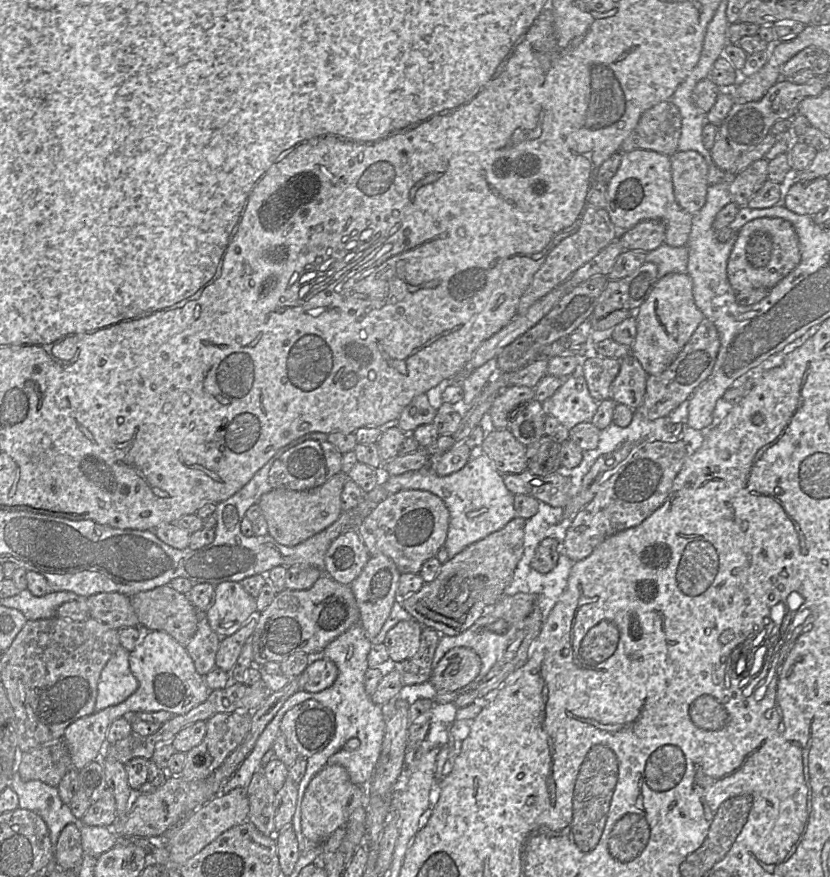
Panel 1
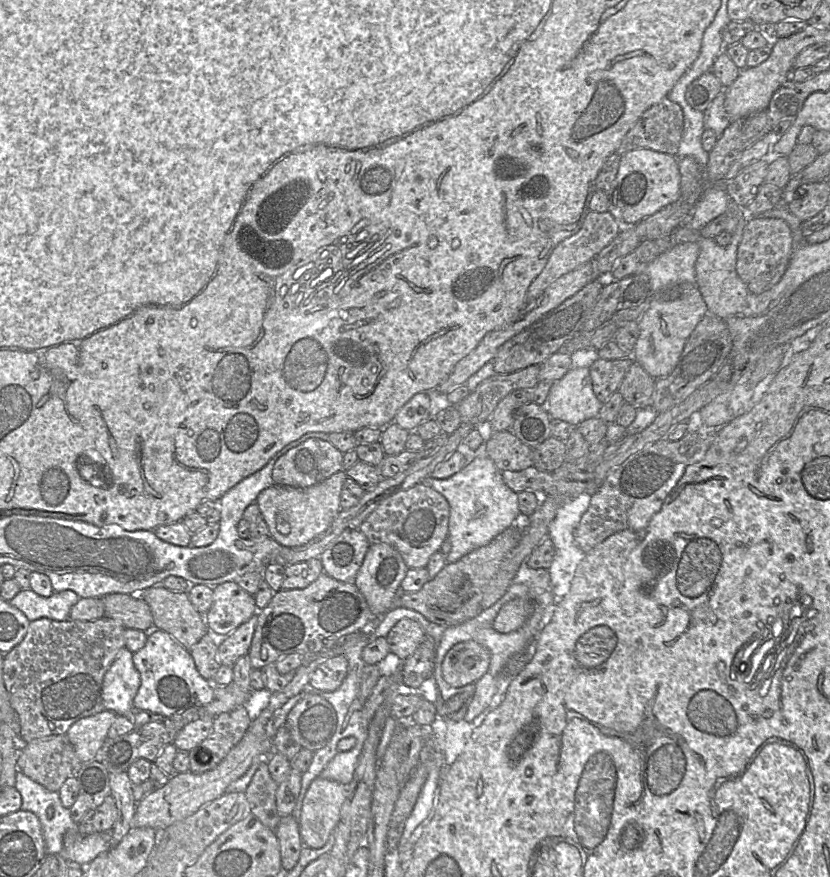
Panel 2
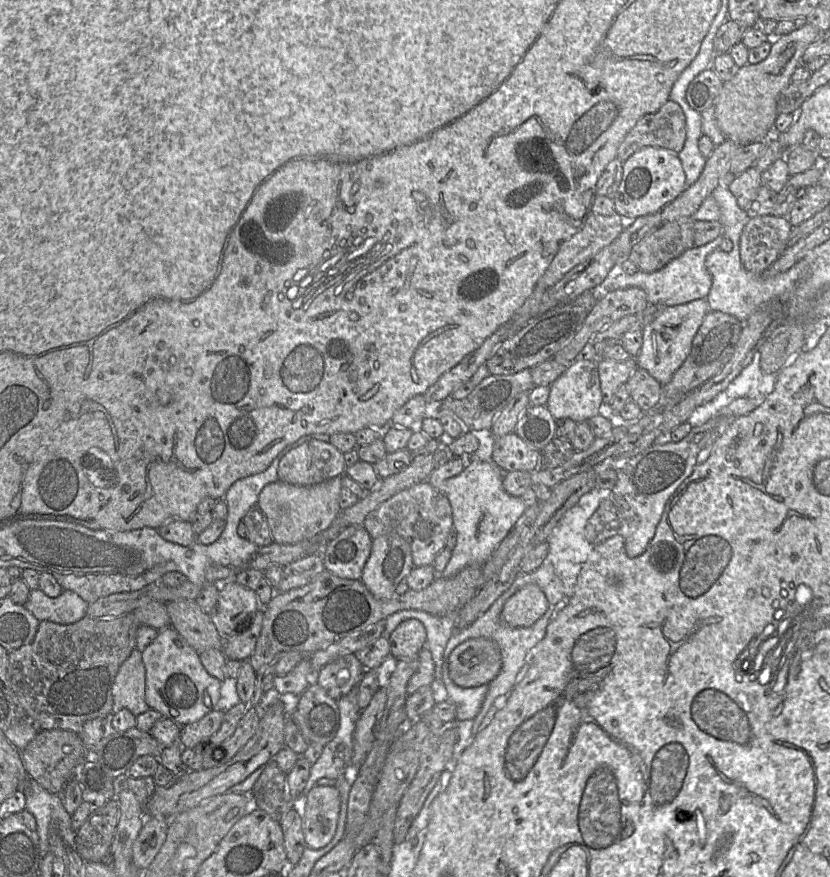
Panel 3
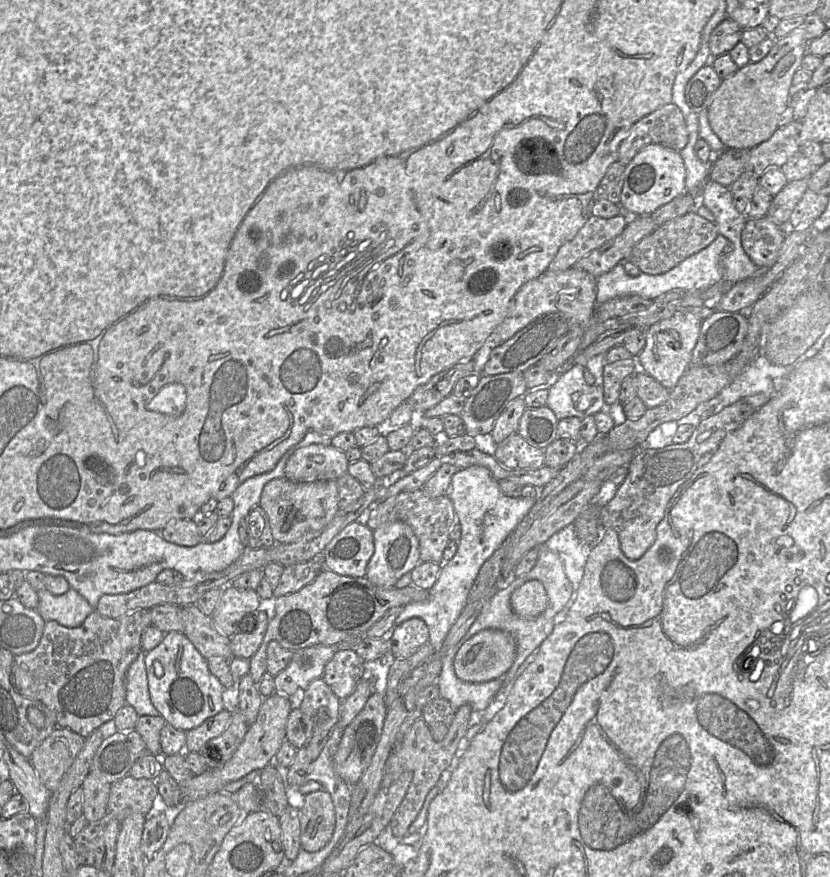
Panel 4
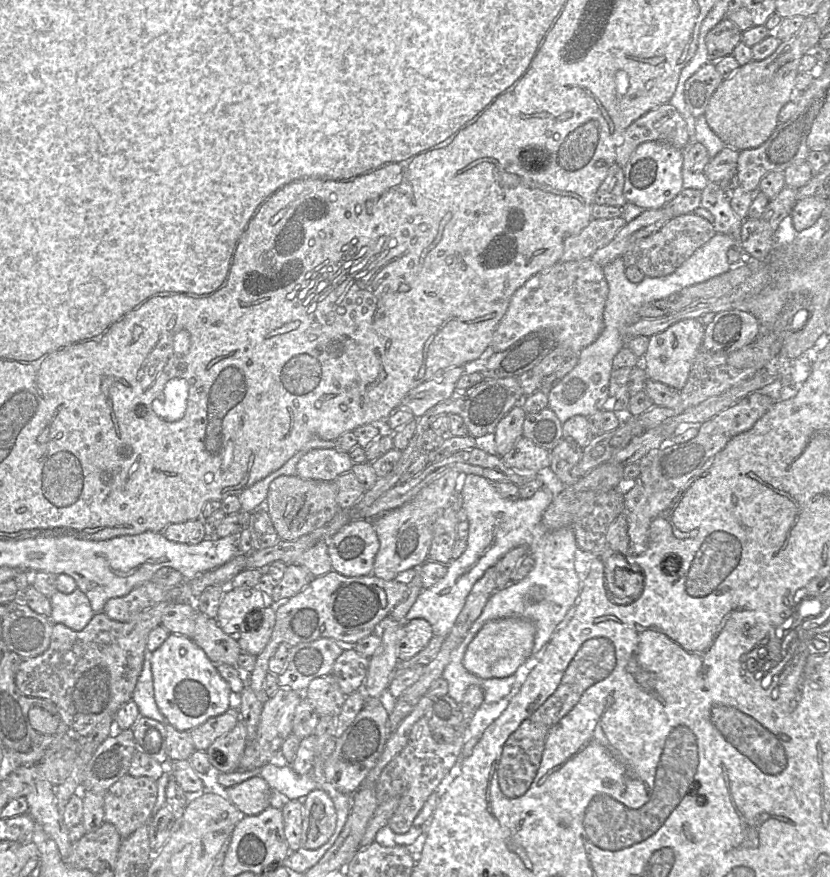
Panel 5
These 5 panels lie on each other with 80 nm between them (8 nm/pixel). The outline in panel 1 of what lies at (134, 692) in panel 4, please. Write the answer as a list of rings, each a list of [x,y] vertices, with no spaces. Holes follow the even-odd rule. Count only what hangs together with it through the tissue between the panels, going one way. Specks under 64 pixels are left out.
[[[119,646],[101,671],[95,711],[117,705],[137,690],[138,680],[130,670],[129,655],[130,652]]]

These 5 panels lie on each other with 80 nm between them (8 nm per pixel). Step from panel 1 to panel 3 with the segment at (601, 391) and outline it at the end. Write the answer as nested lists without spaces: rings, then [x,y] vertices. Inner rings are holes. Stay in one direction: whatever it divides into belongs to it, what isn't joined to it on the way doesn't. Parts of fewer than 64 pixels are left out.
[[[633,356],[622,361],[605,358],[600,360],[598,372],[603,402],[605,404],[611,403],[618,388],[628,381],[638,367],[636,358]]]

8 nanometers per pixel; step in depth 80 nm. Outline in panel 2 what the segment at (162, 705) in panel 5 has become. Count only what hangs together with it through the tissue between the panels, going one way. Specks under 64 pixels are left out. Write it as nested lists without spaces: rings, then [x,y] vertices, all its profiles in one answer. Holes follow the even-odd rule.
[[[163,630],[148,632],[145,646],[133,653],[133,663],[141,676],[133,701],[136,711],[160,714],[172,722],[190,723],[199,719],[199,710],[214,699],[215,685],[199,674],[190,652]]]

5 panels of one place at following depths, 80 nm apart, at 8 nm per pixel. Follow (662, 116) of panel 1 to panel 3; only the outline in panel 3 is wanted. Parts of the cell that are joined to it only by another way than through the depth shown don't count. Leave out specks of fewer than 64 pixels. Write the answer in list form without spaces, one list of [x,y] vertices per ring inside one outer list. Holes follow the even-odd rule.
[[[667,100],[658,110],[644,115],[626,135],[617,151],[622,162],[641,148],[652,146],[679,153],[686,140],[686,120],[682,108]]]

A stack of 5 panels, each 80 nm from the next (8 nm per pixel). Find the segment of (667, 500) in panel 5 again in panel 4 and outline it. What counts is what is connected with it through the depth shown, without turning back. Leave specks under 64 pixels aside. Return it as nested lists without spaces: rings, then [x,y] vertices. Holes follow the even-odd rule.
[[[741,399],[701,421],[687,441],[663,448],[641,449],[634,456],[627,465],[627,476],[618,486],[615,497],[601,509],[602,525],[617,531],[627,558],[638,560],[652,546],[656,527],[678,488],[697,470],[700,459],[707,453],[714,453],[727,434],[738,429],[754,411],[751,405]]]

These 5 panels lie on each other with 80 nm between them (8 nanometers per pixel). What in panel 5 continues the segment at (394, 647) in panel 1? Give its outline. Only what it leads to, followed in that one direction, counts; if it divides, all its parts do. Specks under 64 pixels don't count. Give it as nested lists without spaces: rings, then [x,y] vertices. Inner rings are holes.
[[[416,618],[405,622],[397,643],[398,660],[412,658],[428,645],[433,636],[432,627],[425,619]]]

